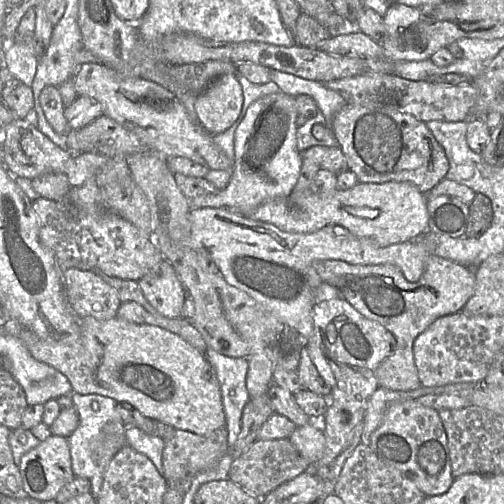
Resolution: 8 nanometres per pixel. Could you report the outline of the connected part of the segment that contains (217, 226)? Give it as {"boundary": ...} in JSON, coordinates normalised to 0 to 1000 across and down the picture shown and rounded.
{"boundary":[[[444,411],[379,415],[373,438],[369,488],[413,498],[435,530],[437,544],[456,565],[488,579],[558,647],[585,655],[633,742],[659,770],[665,764],[663,742],[639,690],[619,673],[625,579],[641,562],[623,532],[623,520],[677,516],[714,526],[778,524],[794,534],[810,558],[827,560],[855,504],[837,472],[760,488],[738,474],[704,466],[679,448],[647,448],[611,462],[573,460]]]}

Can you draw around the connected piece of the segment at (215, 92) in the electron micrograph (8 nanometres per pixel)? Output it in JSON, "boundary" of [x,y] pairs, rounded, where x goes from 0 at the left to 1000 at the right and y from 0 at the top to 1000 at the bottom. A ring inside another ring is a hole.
{"boundary":[[[468,141],[431,155],[387,194],[393,242],[421,270],[454,256],[478,224],[482,185],[472,149]]]}

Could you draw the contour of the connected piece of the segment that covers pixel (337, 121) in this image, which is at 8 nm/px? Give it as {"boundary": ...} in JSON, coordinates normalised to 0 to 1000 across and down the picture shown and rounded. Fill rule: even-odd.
{"boundary":[[[687,204],[663,228],[655,256],[687,310],[692,337],[704,343],[712,361],[748,365],[772,359],[813,361],[835,381],[847,383],[889,343],[891,317],[881,294],[863,276],[845,244],[815,226],[776,214]]]}

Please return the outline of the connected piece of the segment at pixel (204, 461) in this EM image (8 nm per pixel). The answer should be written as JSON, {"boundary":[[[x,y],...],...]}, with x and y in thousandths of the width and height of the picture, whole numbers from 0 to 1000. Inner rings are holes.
{"boundary":[[[448,841],[407,863],[349,851],[333,871],[325,873],[323,927],[325,948],[333,962],[331,970],[339,966],[361,978],[377,968],[381,950],[391,940],[429,925],[440,907],[456,895]]]}

